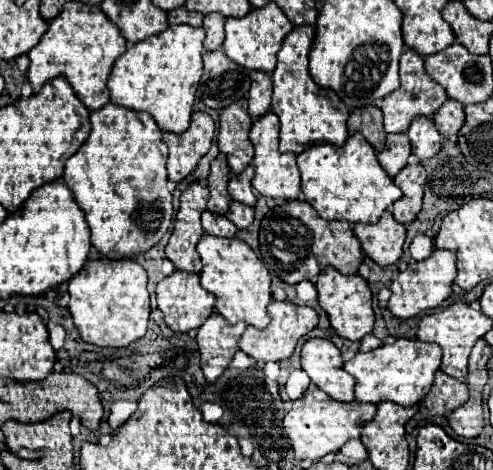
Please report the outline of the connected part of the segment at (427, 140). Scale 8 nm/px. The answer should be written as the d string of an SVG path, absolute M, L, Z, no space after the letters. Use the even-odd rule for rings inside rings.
M417 118L413 126L409 126L407 136L411 140L411 150L419 160L429 160L441 150L441 136L437 134L433 122L429 118Z

